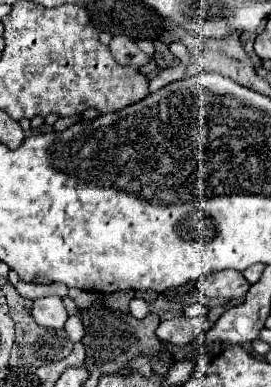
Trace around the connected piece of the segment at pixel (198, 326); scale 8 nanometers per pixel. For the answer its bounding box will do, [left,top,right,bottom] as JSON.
[156,317,212,345]

